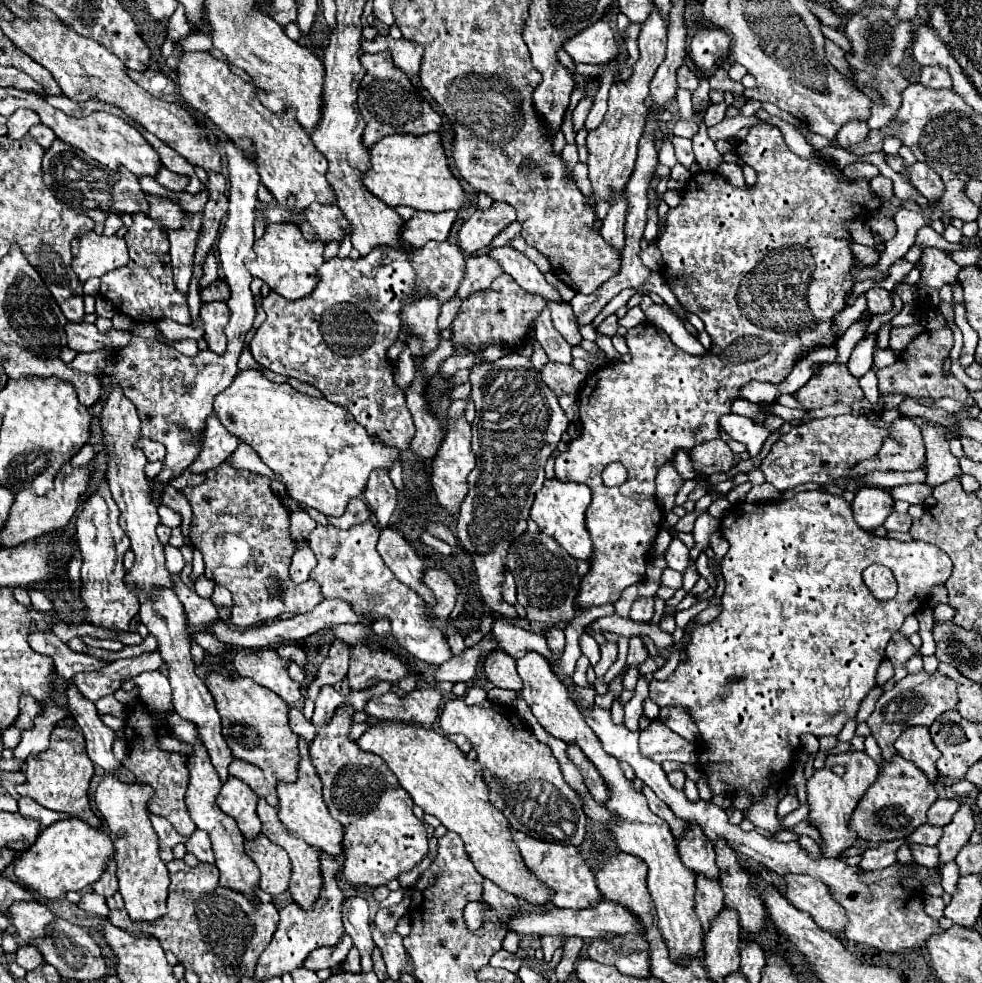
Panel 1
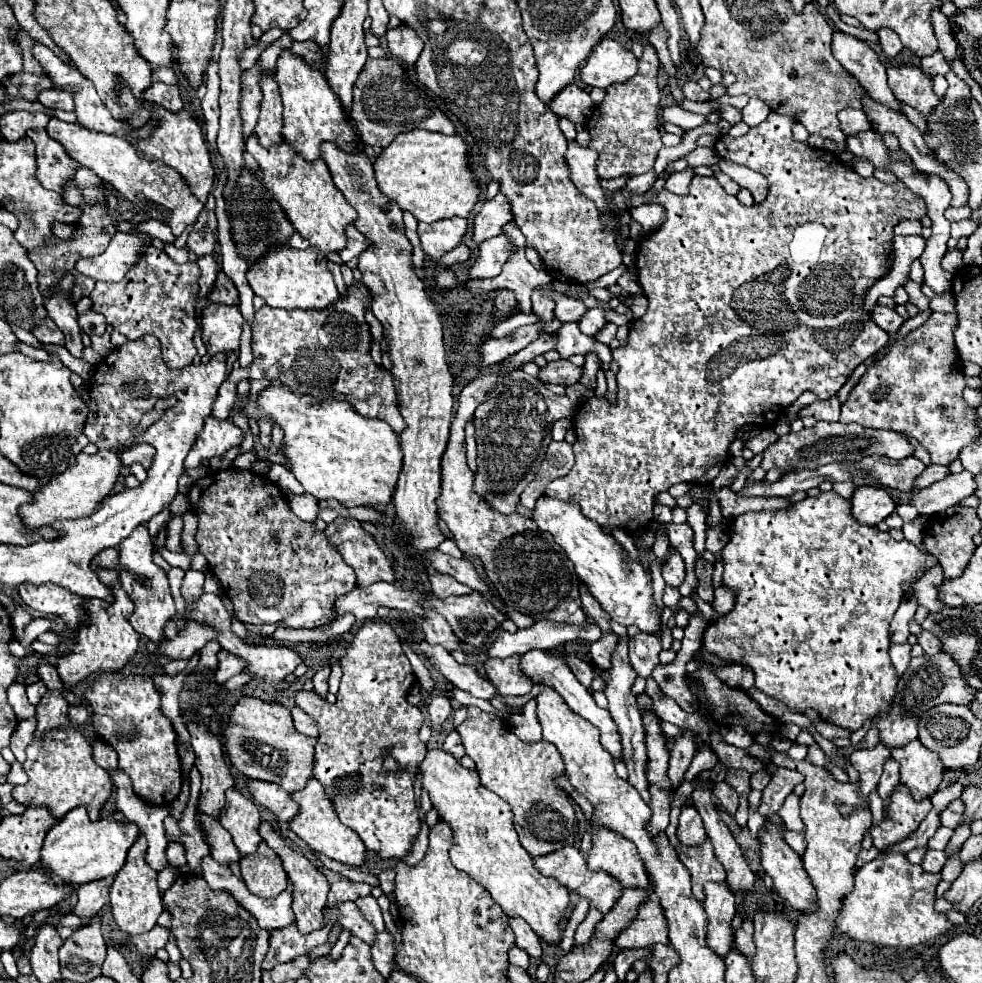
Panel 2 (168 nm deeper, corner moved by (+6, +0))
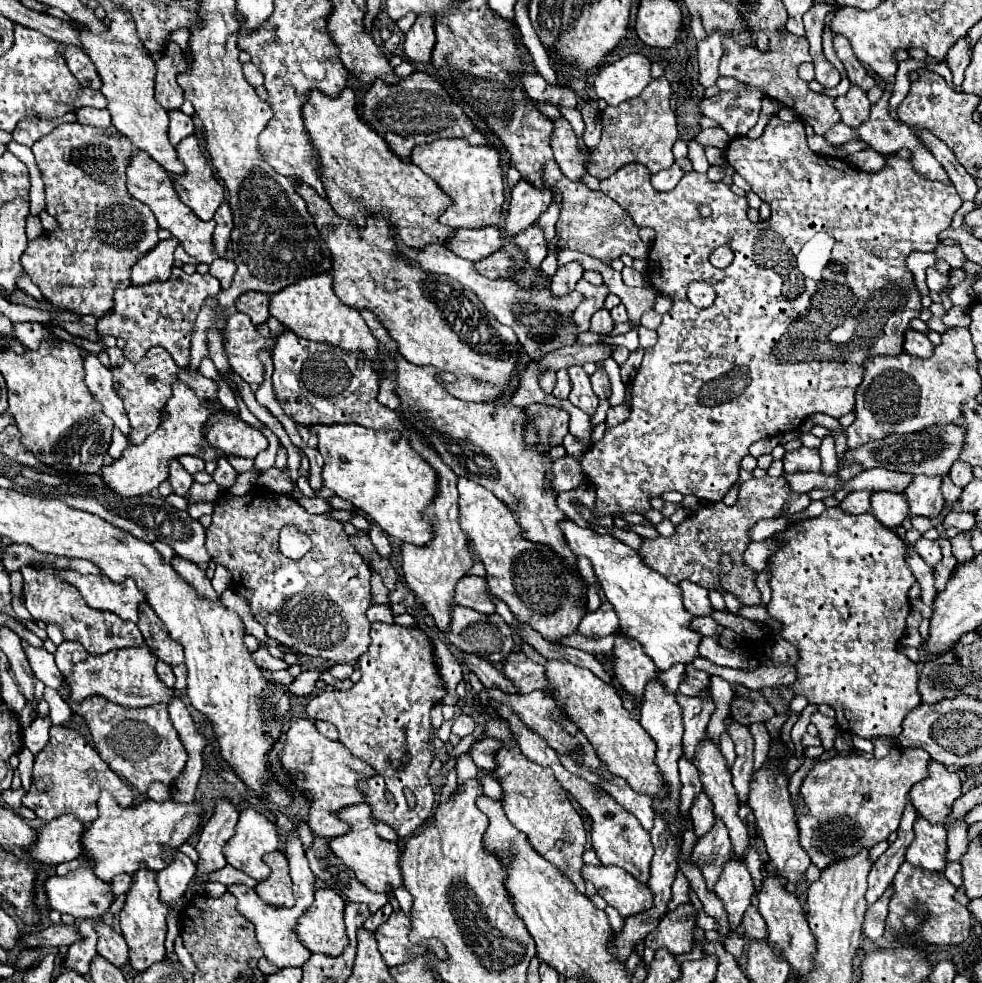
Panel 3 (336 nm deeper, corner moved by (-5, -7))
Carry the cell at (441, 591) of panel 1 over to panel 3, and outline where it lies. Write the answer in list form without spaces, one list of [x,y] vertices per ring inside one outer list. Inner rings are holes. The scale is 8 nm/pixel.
[[[464,576],[456,584],[456,596],[454,602],[464,608],[472,608],[482,614],[494,614],[496,606],[490,600],[490,592],[486,588],[486,580],[478,576]]]

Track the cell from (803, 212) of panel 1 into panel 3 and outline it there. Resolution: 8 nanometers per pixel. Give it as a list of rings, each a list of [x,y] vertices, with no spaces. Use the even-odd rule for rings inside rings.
[[[774,116],[768,122],[768,126],[760,138],[756,138],[756,140],[750,140],[750,138],[730,140],[730,144],[726,148],[726,158],[728,158],[728,164],[744,180],[748,180],[748,184],[752,186],[752,192],[756,192],[756,194],[760,192],[758,196],[762,198],[762,202],[766,202],[770,206],[772,216],[766,222],[758,222],[758,224],[750,222],[746,216],[746,198],[736,196],[724,182],[706,180],[708,176],[698,174],[698,172],[684,174],[684,178],[678,182],[678,186],[670,192],[658,192],[650,182],[652,172],[642,164],[626,164],[618,172],[614,172],[612,176],[608,176],[606,180],[600,182],[600,190],[606,196],[610,196],[614,202],[618,202],[636,220],[638,226],[654,228],[656,240],[654,240],[650,254],[648,254],[646,274],[648,274],[650,282],[654,282],[656,290],[674,298],[674,306],[662,316],[662,324],[658,326],[658,342],[656,342],[656,346],[646,350],[644,360],[640,364],[640,370],[630,384],[630,392],[632,392],[630,418],[624,420],[622,424],[614,426],[614,428],[606,428],[604,438],[600,442],[596,442],[594,446],[590,446],[588,452],[584,454],[582,470],[586,472],[590,484],[596,488],[596,514],[598,516],[604,516],[604,514],[618,516],[624,512],[642,514],[642,512],[650,510],[648,500],[652,496],[660,496],[660,494],[670,492],[670,490],[676,490],[684,496],[692,494],[692,496],[702,498],[702,500],[722,500],[726,496],[726,492],[732,488],[732,484],[738,480],[740,462],[744,456],[748,456],[748,446],[752,442],[756,442],[760,438],[778,436],[786,430],[798,430],[802,420],[816,414],[816,412],[828,414],[832,418],[840,418],[840,416],[852,412],[854,410],[854,394],[856,394],[858,384],[862,382],[864,360],[868,356],[880,356],[880,354],[898,356],[904,350],[902,340],[904,340],[904,334],[910,330],[910,320],[920,316],[920,310],[922,310],[920,300],[922,298],[920,298],[920,292],[914,284],[914,276],[906,266],[908,254],[932,252],[938,244],[938,234],[944,232],[952,224],[956,210],[962,206],[962,198],[958,196],[954,184],[948,186],[948,184],[942,184],[936,180],[922,180],[922,176],[914,174],[910,158],[886,154],[886,166],[882,170],[872,172],[872,174],[860,172],[860,170],[854,170],[844,160],[812,152],[806,144],[804,124],[802,122],[784,122],[778,116]],[[702,204],[710,206],[710,210],[712,210],[712,214],[708,218],[704,218],[700,214]],[[722,244],[730,244],[730,248],[734,250],[734,262],[728,268],[718,270],[710,264],[708,256],[712,254],[714,248],[718,248]],[[692,280],[704,280],[704,282],[714,286],[714,290],[716,290],[714,306],[696,308],[688,302],[686,288]]]

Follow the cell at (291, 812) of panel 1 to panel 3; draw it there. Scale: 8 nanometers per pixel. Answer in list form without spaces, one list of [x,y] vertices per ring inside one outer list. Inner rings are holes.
[[[356,804],[350,808],[342,808],[338,812],[338,816],[350,824],[350,832],[346,836],[338,836],[332,838],[330,848],[334,850],[334,854],[354,870],[354,874],[358,876],[358,880],[362,884],[366,884],[366,888],[370,888],[372,892],[392,892],[396,888],[402,886],[402,874],[400,874],[400,840],[396,836],[396,832],[382,822],[372,820],[372,808],[368,804]]]

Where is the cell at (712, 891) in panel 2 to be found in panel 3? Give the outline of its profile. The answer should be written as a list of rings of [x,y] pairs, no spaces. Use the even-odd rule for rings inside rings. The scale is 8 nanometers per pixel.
[[[732,856],[724,864],[722,874],[714,886],[714,892],[724,902],[724,908],[728,912],[728,920],[730,920],[730,928],[736,930],[742,922],[746,908],[752,902],[754,892],[756,892],[754,882],[752,882],[752,874],[748,872],[744,858]]]

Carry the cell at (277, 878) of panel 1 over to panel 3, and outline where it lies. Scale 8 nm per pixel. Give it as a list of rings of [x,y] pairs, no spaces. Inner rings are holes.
[[[270,852],[264,856],[266,864],[272,868],[268,880],[256,886],[256,894],[270,906],[294,906],[292,880],[288,874],[288,860],[282,852]]]

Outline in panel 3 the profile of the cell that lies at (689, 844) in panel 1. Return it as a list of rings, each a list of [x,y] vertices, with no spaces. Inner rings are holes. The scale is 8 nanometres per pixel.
[[[706,792],[696,794],[694,804],[690,808],[690,816],[694,820],[694,830],[698,836],[704,836],[712,828],[714,812],[712,812],[712,804],[710,804],[710,798],[706,796]]]

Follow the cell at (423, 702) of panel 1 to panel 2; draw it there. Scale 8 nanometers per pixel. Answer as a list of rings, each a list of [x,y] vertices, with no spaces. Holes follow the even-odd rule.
[[[443,695],[431,697],[431,701],[427,703],[427,717],[429,717],[431,725],[441,725],[449,715],[451,715],[449,699]]]

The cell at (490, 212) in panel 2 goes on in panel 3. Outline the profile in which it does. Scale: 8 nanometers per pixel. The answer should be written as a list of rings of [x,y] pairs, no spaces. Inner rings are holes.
[[[518,180],[512,188],[510,210],[506,214],[506,232],[518,234],[534,224],[552,202],[550,188],[534,188],[528,180]]]

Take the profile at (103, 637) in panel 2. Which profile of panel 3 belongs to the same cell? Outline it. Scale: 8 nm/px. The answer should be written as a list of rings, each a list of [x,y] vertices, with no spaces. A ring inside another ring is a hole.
[[[65,640],[54,654],[55,662],[72,688],[72,702],[82,702],[86,696],[98,694],[126,708],[146,708],[154,704],[170,704],[176,696],[172,688],[168,688],[154,672],[156,658],[150,654],[146,646],[140,648],[122,648],[112,650],[102,656],[88,656],[83,646],[74,641]]]

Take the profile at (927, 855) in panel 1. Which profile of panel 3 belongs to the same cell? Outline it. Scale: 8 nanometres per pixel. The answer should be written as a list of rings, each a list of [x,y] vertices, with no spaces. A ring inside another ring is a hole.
[[[948,862],[944,876],[946,876],[956,888],[962,886],[962,866],[960,866],[960,862]]]

